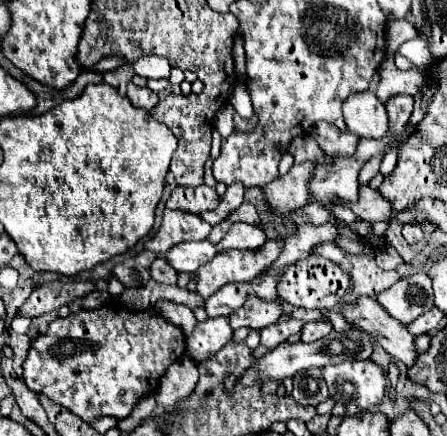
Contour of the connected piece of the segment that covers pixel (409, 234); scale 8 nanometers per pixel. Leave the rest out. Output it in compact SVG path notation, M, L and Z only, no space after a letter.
M405 225L402 229L402 235L409 243L419 243L425 239L425 233L419 225Z

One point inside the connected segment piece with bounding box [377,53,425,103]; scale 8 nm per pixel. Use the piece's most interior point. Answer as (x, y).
(393, 81)

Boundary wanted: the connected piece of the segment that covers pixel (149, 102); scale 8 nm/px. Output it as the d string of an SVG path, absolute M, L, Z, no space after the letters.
M127 83L127 97L135 107L141 107L145 111L151 111L157 105L157 95L149 87L137 87L133 83Z

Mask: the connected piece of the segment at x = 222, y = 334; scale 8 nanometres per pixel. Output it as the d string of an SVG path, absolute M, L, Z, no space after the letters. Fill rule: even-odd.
M227 317L207 319L197 323L193 335L187 339L187 351L195 361L205 361L233 341L233 329Z

